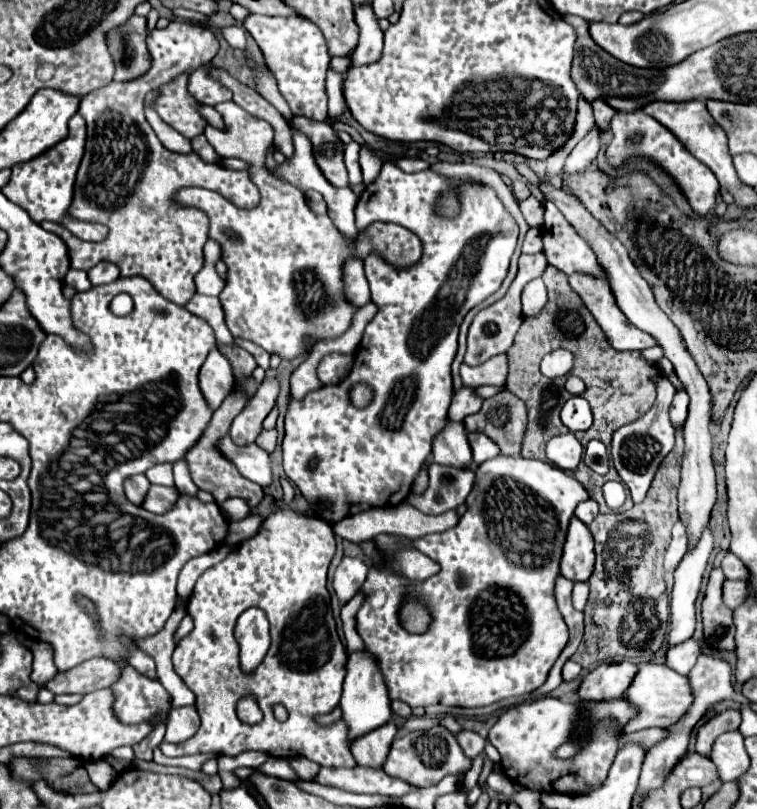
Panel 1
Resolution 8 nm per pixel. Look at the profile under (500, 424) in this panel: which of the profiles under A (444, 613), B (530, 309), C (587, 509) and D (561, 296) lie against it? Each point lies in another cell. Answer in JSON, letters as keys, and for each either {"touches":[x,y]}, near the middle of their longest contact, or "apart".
{"A":{"touches":[509,455]},"B":"apart","C":"apart","D":{"touches":[526,416]}}

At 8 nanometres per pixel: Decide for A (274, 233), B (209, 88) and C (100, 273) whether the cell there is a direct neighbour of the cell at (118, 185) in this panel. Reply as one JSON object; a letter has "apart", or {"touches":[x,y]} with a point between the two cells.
{"A":{"touches":[219,194]},"B":{"touches":[199,67]},"C":{"touches":[109,262]}}

